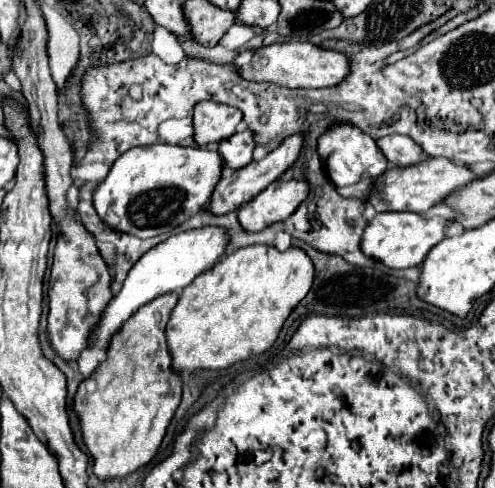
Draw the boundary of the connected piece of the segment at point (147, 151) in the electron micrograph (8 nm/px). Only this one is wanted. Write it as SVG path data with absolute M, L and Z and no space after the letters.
M154 143L152 147L134 147L116 159L108 177L94 189L94 209L100 219L106 221L114 231L148 239L176 225L182 221L182 217L194 217L210 199L212 187L216 187L216 179L220 179L220 171L222 159L214 149L208 151L202 147L180 147L166 143Z

